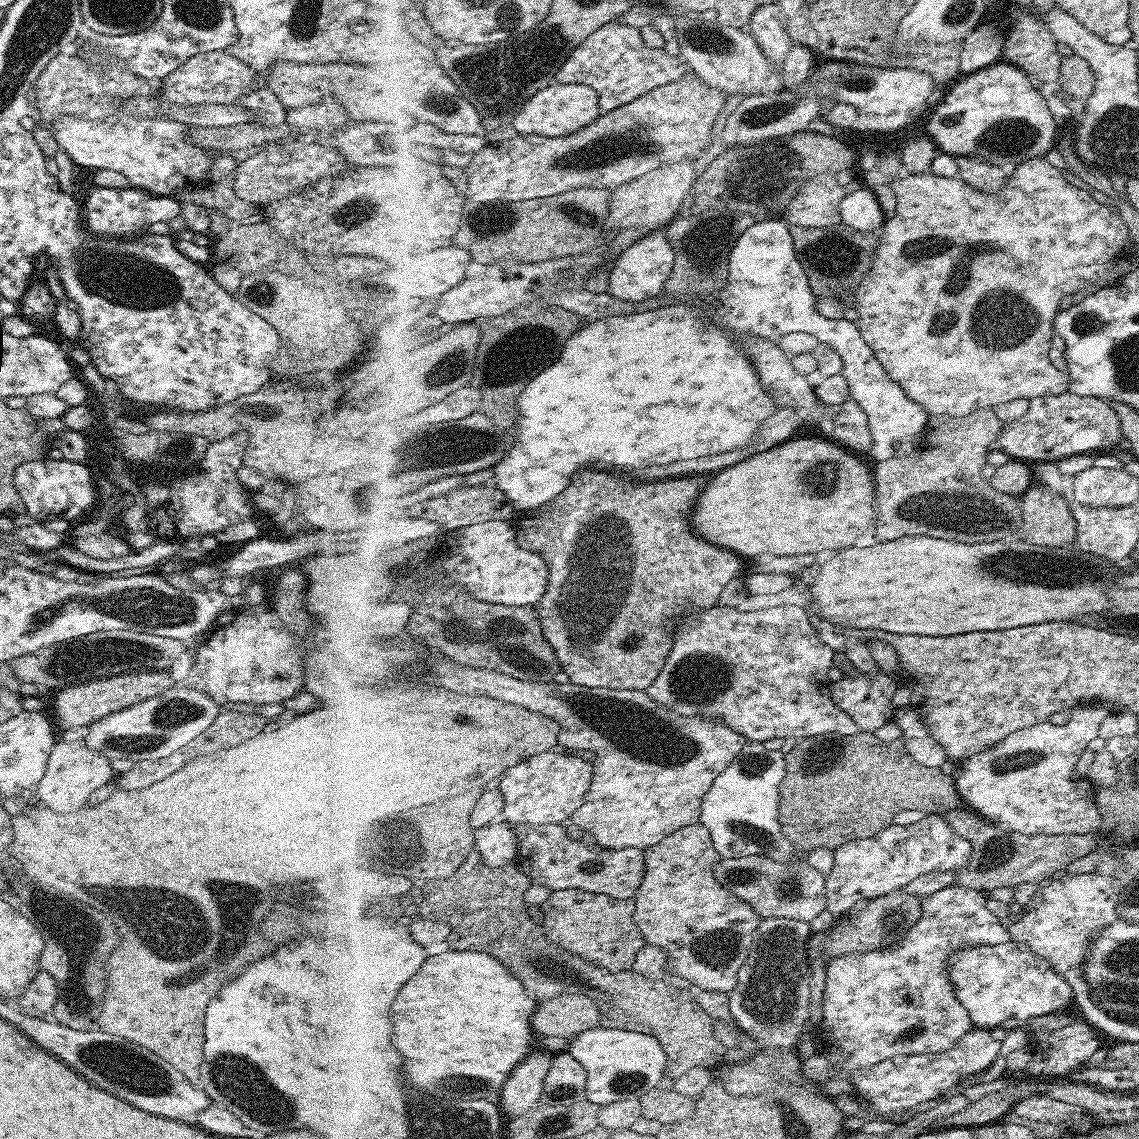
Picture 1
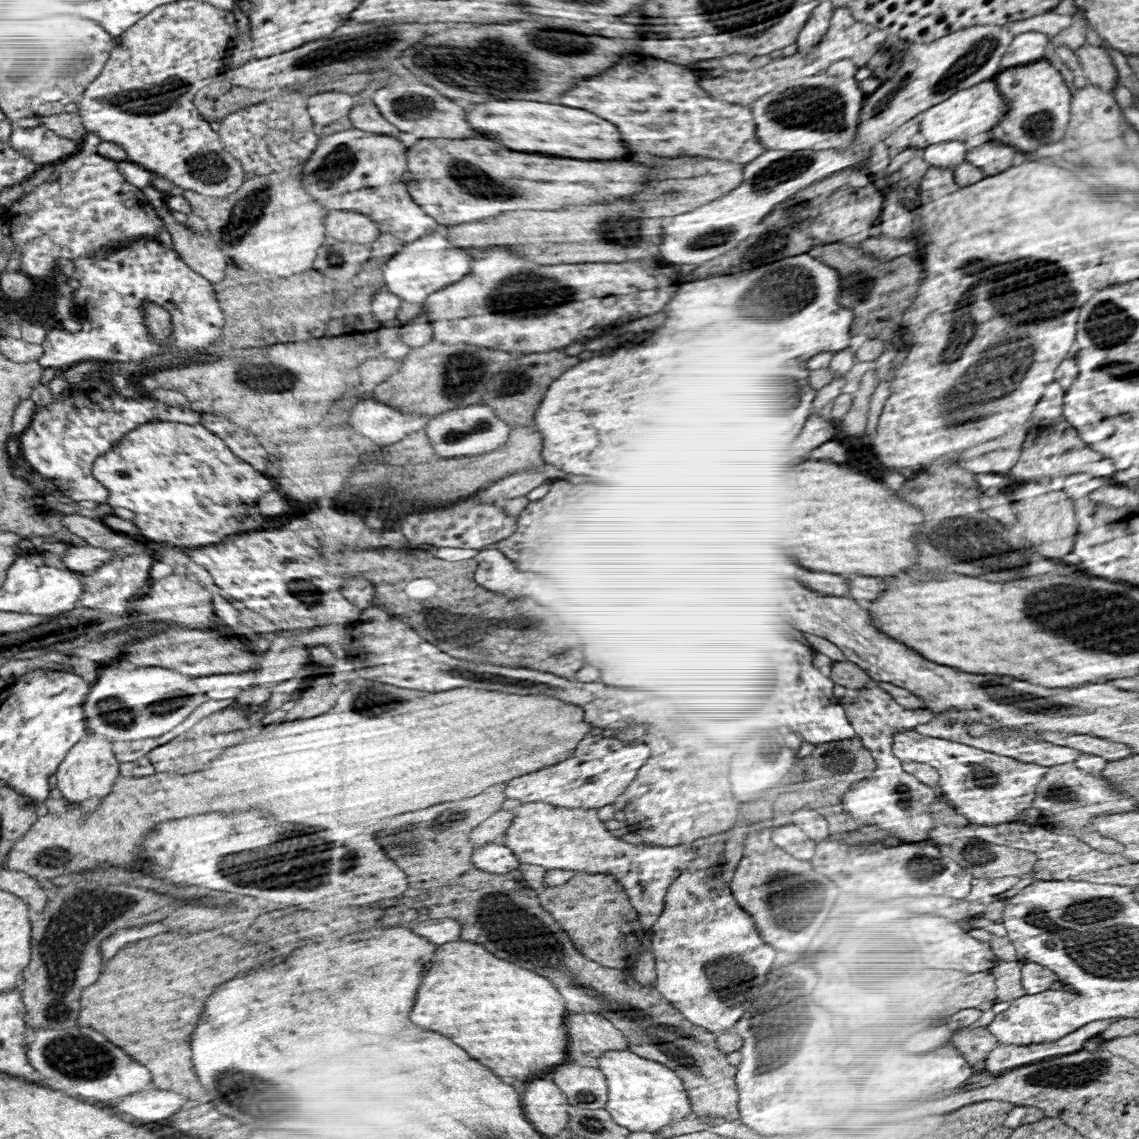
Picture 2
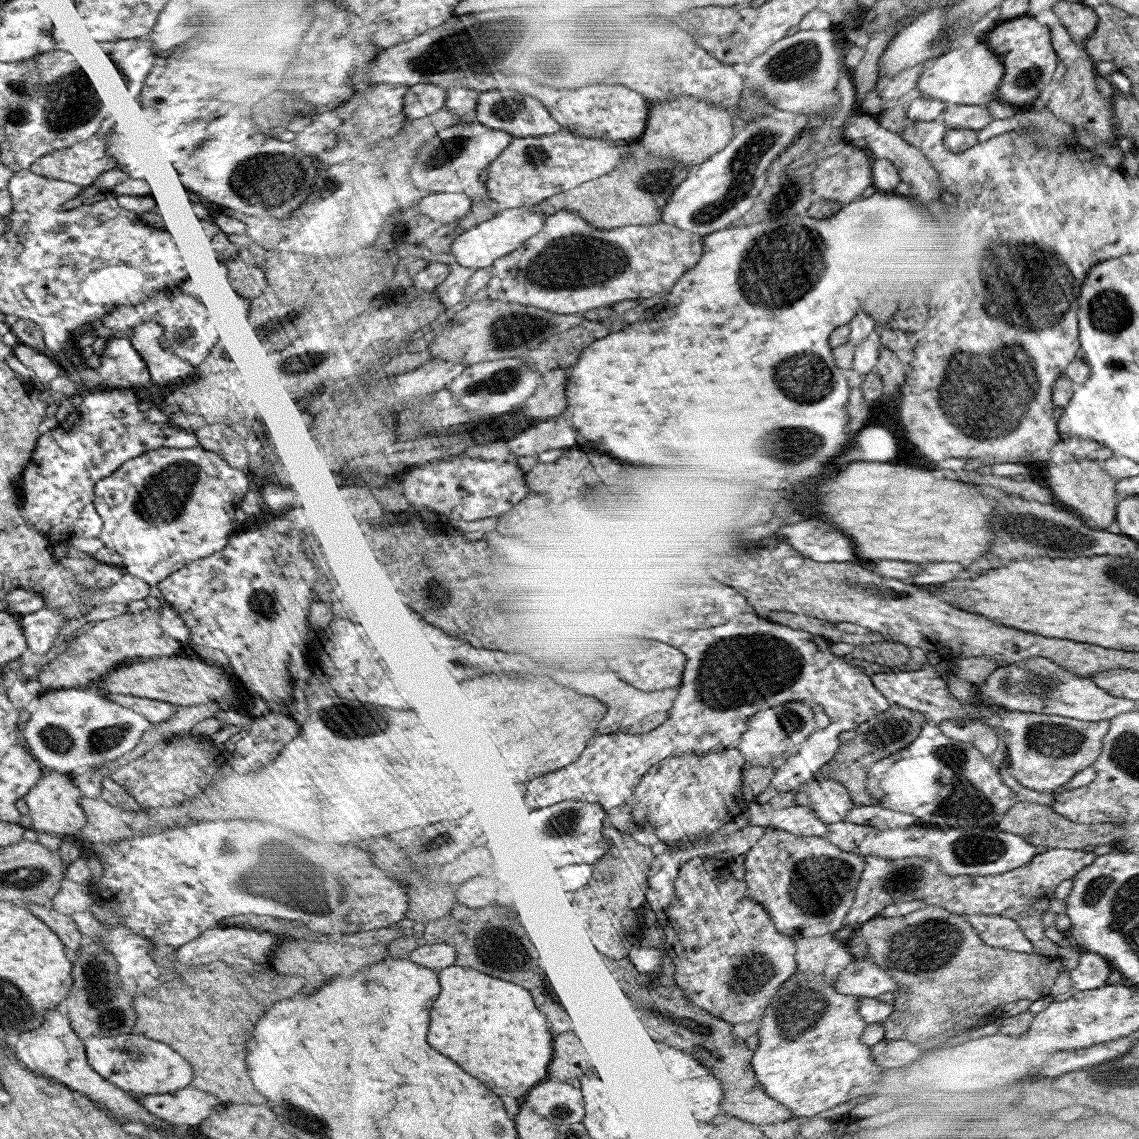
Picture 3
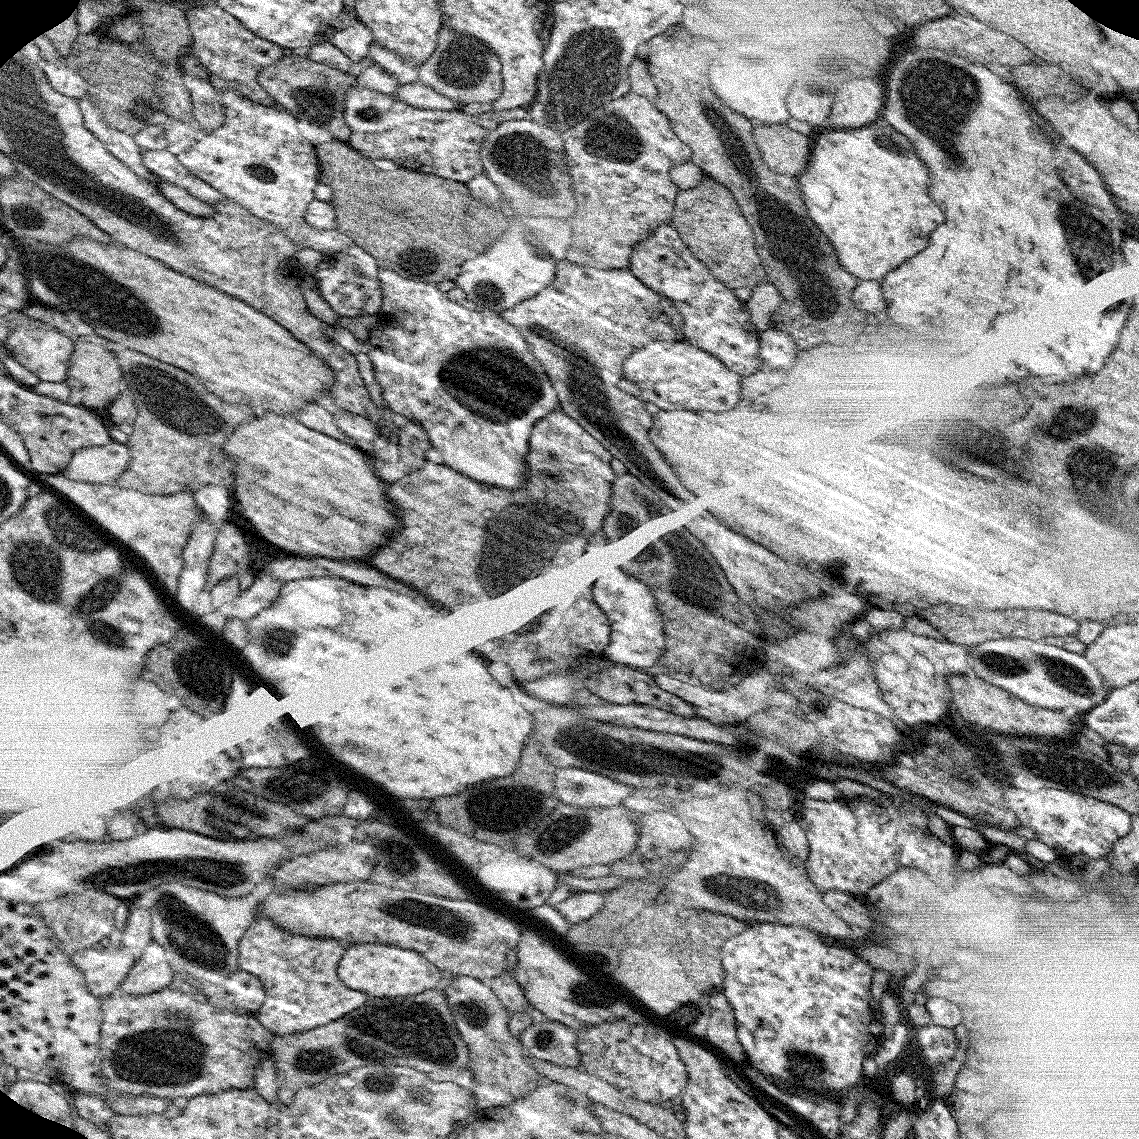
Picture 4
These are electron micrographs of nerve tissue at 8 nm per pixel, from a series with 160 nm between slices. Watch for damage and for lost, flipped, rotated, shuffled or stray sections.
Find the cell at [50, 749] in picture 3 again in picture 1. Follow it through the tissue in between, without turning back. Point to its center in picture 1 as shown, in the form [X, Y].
[146, 732]

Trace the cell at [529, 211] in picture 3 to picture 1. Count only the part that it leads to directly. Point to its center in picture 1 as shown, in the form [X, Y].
[431, 274]

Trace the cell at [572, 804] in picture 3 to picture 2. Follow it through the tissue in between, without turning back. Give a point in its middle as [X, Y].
[544, 836]

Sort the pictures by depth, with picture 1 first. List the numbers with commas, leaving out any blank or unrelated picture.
1, 4, 2, 3

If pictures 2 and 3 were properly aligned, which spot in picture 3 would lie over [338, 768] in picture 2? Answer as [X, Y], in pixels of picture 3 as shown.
[313, 795]

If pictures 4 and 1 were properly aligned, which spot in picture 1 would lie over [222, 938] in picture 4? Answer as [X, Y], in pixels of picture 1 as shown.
[719, 68]

